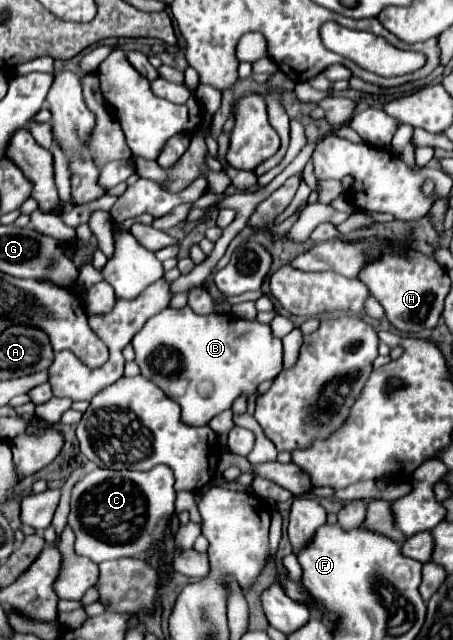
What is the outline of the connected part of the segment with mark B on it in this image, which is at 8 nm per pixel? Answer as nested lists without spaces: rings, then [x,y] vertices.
[[[190,306],[166,308],[152,316],[132,338],[132,346],[140,372],[180,404],[182,418],[190,426],[206,426],[216,414],[228,410],[238,396],[250,396],[264,380],[276,378],[282,370],[282,342],[272,336],[268,324],[238,320],[230,314],[200,316]]]

